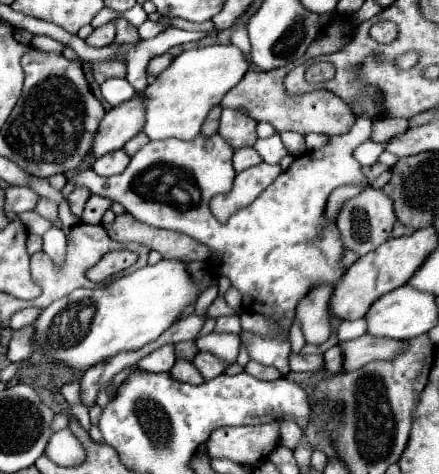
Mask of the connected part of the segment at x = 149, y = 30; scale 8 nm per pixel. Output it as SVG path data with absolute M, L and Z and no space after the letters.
M146 20L146 22L138 28L138 32L140 32L140 36L142 36L142 38L154 38L154 36L156 36L156 34L160 34L164 28L166 28L166 26L164 26L164 24L160 24L160 22Z

